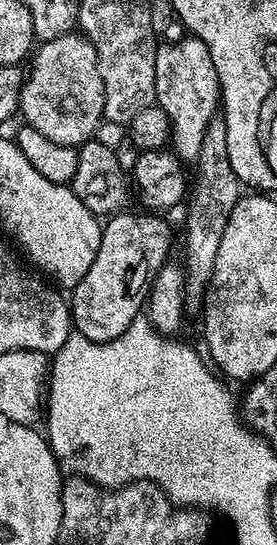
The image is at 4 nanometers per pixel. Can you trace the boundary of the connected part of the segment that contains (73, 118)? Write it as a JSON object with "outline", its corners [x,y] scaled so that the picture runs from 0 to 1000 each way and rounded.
{"outline":[[[300,62],[162,73],[112,97],[72,165],[65,206],[87,211],[83,226],[97,233],[137,239],[137,246],[166,246],[181,261],[285,268],[350,248],[347,233],[375,220],[375,152],[339,84]]]}

